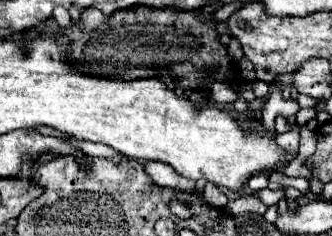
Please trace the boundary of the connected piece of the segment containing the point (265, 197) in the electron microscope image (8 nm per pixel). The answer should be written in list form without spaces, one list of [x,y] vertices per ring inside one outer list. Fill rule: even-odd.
[[[265,188],[261,191],[254,192],[253,195],[267,207],[277,204],[282,198],[286,198],[285,192],[281,189],[271,190],[270,188]]]

